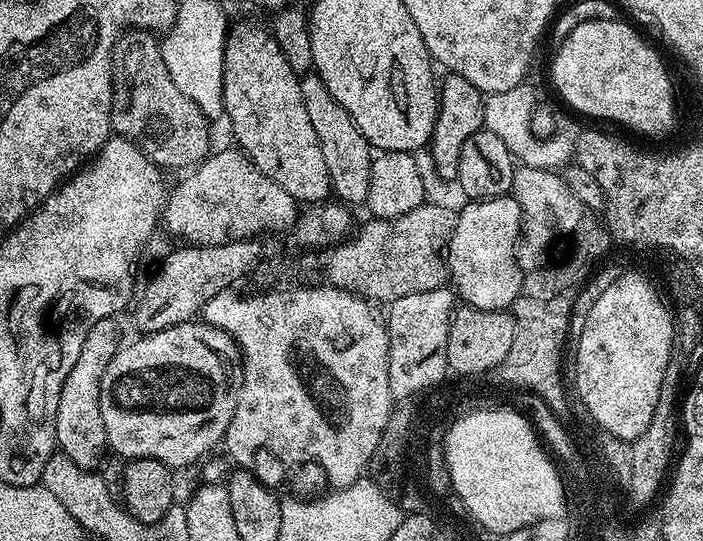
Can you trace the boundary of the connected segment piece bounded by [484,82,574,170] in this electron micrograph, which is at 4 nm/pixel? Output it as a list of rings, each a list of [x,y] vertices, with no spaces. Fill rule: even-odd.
[[[525,82],[510,90],[493,92],[484,98],[484,128],[490,134],[498,134],[502,142],[512,152],[517,161],[533,168],[563,169],[573,159],[574,148],[571,143],[560,145],[559,139],[541,139],[530,124],[530,114],[538,103],[538,96],[532,93],[531,83]]]

